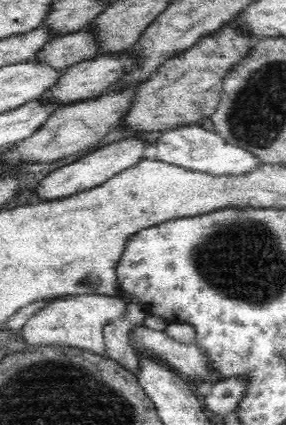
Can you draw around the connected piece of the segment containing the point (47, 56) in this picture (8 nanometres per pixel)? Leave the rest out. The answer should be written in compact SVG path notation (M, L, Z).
M91 30L53 36L35 54L39 65L51 69L65 69L79 61L87 61L99 54L98 42Z

